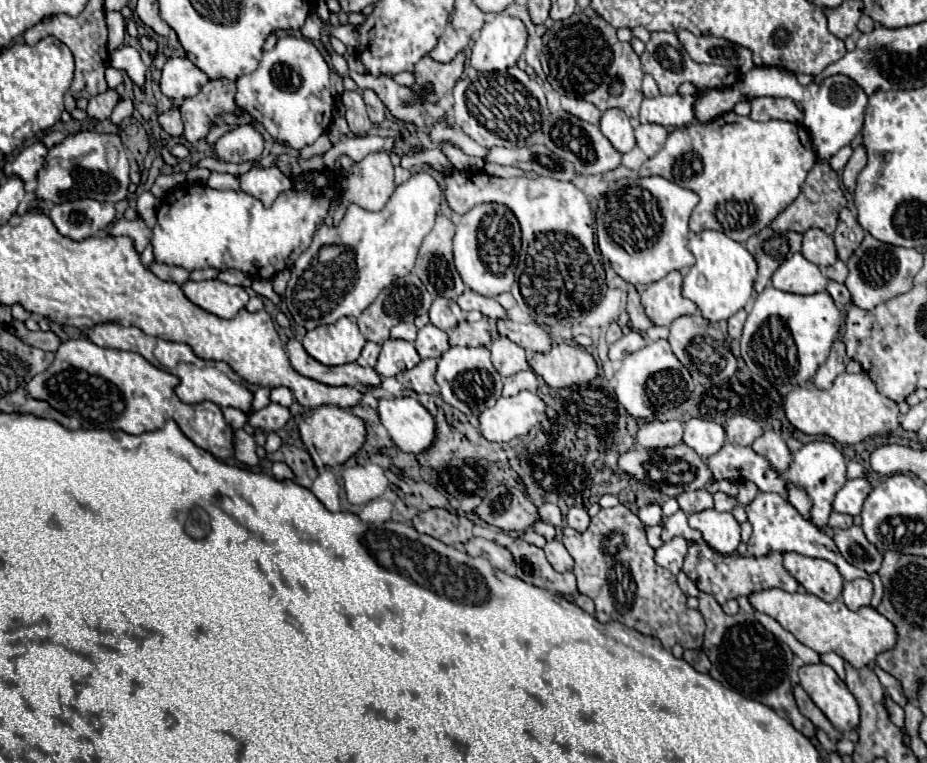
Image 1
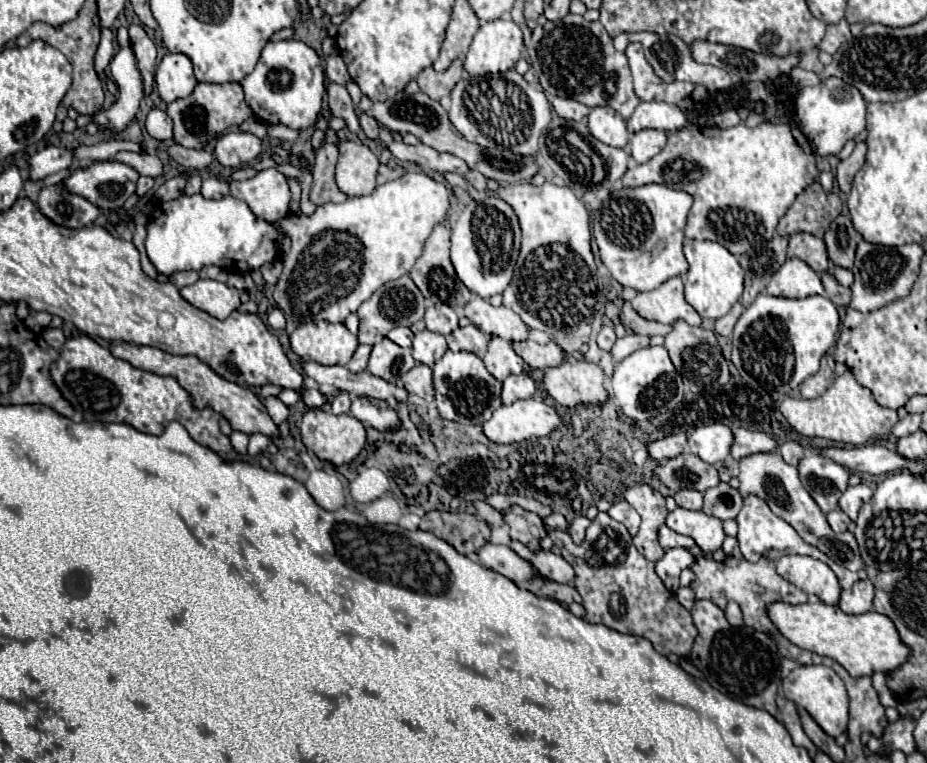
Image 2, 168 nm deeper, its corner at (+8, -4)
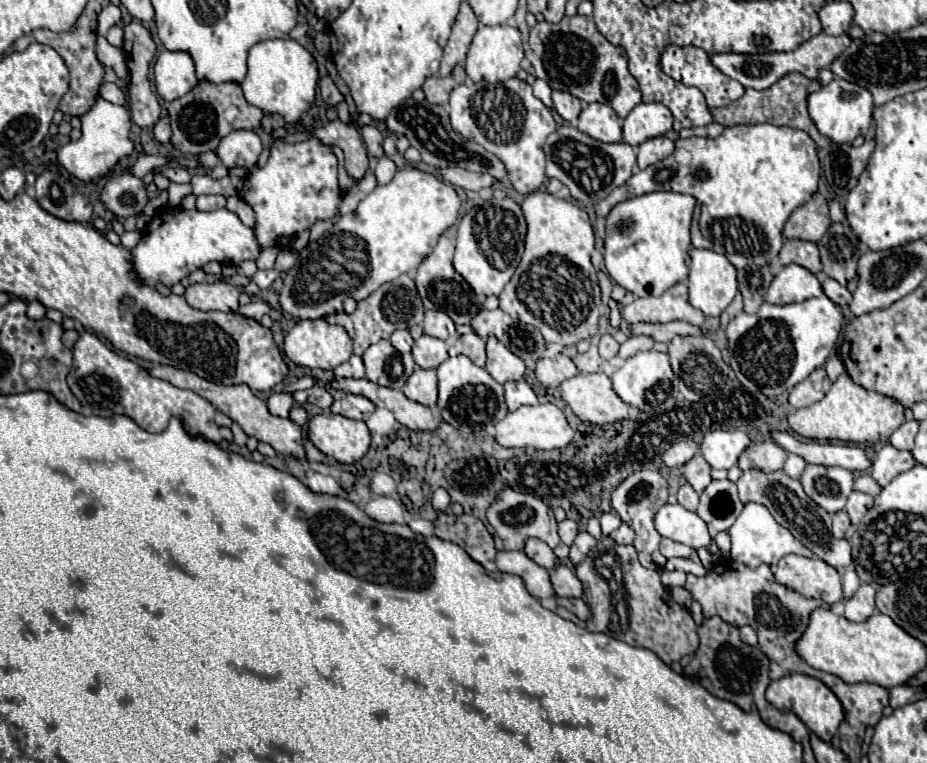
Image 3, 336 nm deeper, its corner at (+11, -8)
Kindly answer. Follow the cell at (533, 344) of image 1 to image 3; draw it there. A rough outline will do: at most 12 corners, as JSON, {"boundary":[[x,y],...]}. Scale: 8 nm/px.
{"boundary":[[563,354],[541,358],[537,380],[547,388],[559,388],[579,374],[571,358]]}

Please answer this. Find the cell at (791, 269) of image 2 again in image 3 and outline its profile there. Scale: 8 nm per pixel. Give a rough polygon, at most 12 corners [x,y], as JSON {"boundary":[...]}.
{"boundary":[[789,264],[773,278],[765,300],[793,304],[823,296],[817,276]]}

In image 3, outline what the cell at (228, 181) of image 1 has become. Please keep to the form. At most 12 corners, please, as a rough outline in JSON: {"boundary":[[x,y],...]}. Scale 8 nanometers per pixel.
{"boundary":[[197,196],[199,210],[219,210],[223,196]]}

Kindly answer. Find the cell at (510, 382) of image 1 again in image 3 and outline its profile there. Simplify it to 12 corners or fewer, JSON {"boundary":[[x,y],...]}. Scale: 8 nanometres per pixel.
{"boundary":[[525,380],[505,384],[505,402],[513,412],[537,404],[537,396]]}

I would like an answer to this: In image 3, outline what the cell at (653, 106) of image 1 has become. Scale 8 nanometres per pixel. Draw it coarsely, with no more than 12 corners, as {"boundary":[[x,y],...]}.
{"boundary":[[641,102],[623,122],[631,146],[667,134],[673,114],[667,106]]}

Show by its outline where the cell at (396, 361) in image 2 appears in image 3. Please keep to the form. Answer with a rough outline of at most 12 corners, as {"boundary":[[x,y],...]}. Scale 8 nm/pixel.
{"boundary":[[389,340],[363,354],[367,380],[397,390],[415,368]]}

